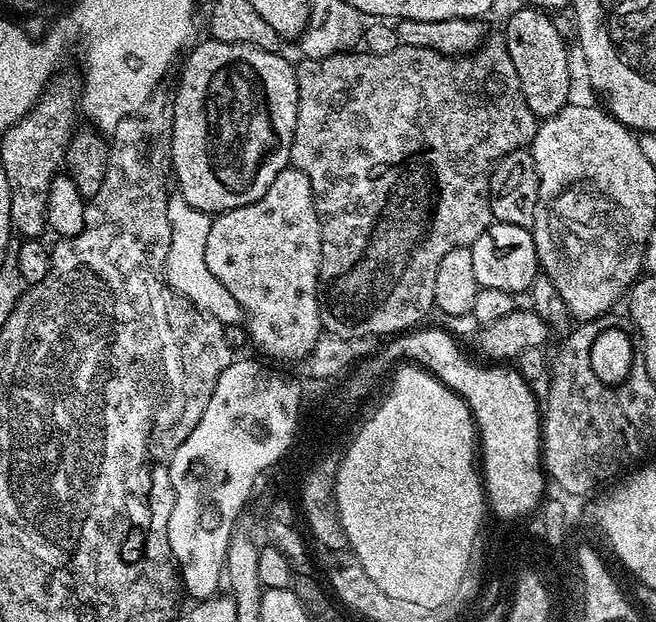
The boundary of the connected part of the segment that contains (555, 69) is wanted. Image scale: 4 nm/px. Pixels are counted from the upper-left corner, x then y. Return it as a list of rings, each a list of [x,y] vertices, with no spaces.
[[[525,6],[508,20],[508,29],[502,32],[505,44],[514,58],[514,70],[518,70],[518,82],[526,98],[526,106],[538,118],[558,114],[570,102],[572,72],[568,69],[568,48],[564,36],[556,29],[547,11]]]

